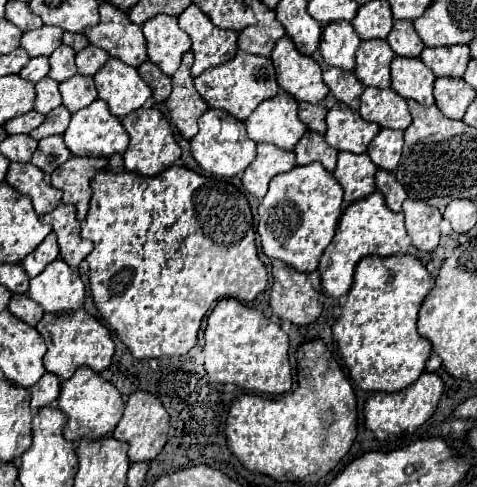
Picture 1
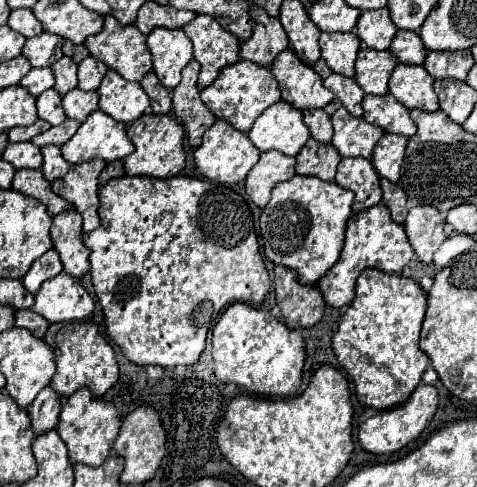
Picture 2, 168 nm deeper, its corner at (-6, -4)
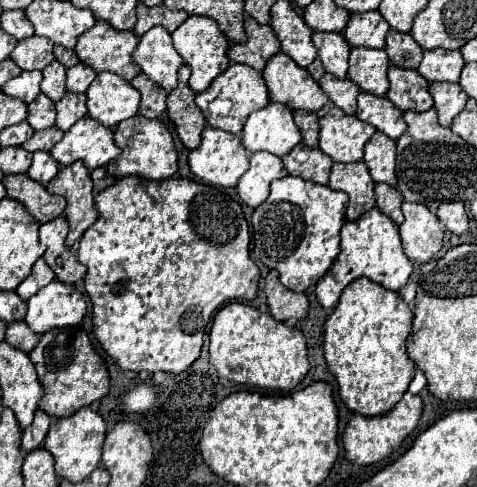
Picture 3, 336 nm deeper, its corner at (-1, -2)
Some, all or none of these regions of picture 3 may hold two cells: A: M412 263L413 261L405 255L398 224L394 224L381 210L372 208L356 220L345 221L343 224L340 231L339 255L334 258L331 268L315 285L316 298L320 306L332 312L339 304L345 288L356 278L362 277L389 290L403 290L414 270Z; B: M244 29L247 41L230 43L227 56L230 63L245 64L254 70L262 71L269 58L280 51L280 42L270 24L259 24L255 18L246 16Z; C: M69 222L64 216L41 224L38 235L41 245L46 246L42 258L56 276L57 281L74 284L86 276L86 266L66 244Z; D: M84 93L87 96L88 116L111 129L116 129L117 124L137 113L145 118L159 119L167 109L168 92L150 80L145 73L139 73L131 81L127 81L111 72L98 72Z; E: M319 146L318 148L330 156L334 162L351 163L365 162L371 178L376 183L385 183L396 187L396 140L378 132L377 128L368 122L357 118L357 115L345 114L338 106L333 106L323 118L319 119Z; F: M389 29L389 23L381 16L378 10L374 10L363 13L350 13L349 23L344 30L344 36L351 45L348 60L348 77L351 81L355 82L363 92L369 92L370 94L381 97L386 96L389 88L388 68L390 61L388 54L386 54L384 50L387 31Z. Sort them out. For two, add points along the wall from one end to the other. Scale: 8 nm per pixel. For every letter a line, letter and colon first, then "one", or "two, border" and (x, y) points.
A: one
B: one
C: one
D: two, border (131, 81), (130, 83), (140, 94), (138, 112)
E: two, border (377, 132), (364, 144), (362, 161)
F: two, border (351, 47), (363, 46), (383, 49)

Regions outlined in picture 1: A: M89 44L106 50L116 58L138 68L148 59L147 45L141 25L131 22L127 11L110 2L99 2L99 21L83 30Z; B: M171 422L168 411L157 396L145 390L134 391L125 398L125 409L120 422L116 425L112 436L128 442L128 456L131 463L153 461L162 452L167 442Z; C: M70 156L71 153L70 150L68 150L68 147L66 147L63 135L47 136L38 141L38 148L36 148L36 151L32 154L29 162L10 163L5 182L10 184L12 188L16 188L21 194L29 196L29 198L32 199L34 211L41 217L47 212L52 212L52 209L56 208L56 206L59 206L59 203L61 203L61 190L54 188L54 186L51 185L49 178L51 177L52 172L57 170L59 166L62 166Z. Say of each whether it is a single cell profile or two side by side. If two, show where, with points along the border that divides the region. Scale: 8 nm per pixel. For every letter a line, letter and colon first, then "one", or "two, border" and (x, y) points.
A: one
B: one
C: two, border (29, 160), (39, 169), (48, 179)

